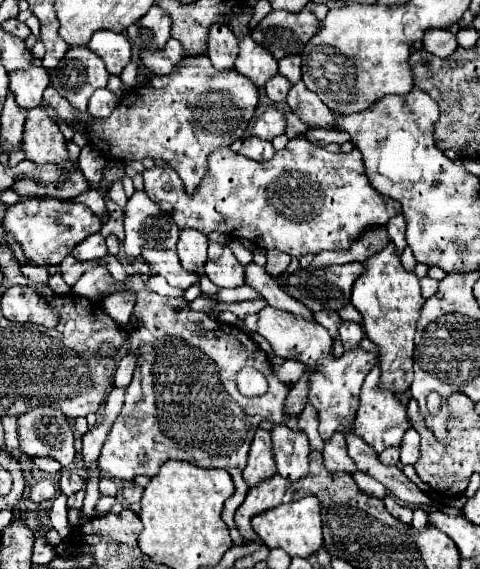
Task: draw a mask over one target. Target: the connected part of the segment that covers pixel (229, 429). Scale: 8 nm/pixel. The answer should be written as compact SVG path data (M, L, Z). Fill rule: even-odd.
M142 275L128 277L126 285L128 285L128 289L134 289L138 293L138 299L134 305L134 315L140 317L144 325L138 327L136 331L128 333L128 339L126 339L124 347L120 349L120 353L140 351L140 359L138 359L132 383L128 385L122 411L116 417L116 421L112 423L108 437L102 445L98 469L104 477L120 479L120 481L132 481L136 475L154 477L158 473L158 469L162 467L162 463L168 459L188 461L188 463L192 463L196 467L204 467L204 469L224 469L232 475L236 493L232 495L232 499L228 499L224 503L222 519L228 527L234 527L234 511L242 505L242 501L248 493L248 485L242 479L242 471L246 467L248 449L250 449L254 431L258 429L260 421L264 421L264 419L274 421L274 423L282 423L288 419L284 415L284 399L286 399L290 387L276 379L276 375L272 373L272 369L268 365L266 353L236 325L224 325L224 323L208 317L206 313L190 311L188 303L182 297L168 299L168 297L160 297L160 295L148 291L144 287ZM174 303L178 307L182 307L180 313L174 309ZM244 365L260 365L260 373L264 373L264 377L268 379L266 395L262 395L262 397L240 395L234 379L236 379L236 373Z

